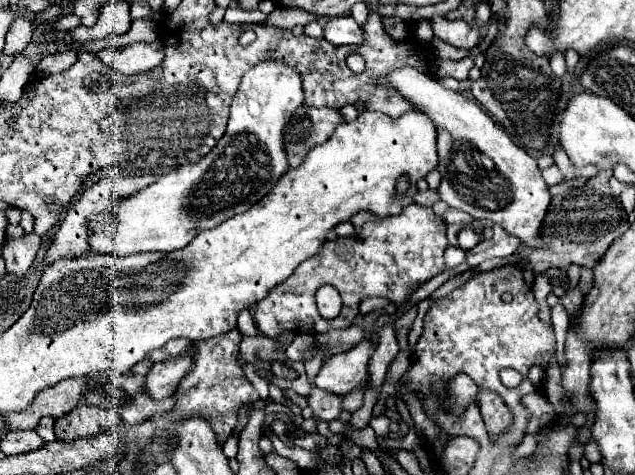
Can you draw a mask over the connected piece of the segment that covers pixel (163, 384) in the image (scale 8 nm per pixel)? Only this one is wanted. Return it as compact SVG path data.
M193 346L185 356L169 358L165 362L155 362L149 374L145 376L145 394L153 400L165 400L169 394L173 394L179 380L191 370L191 356L193 356Z

